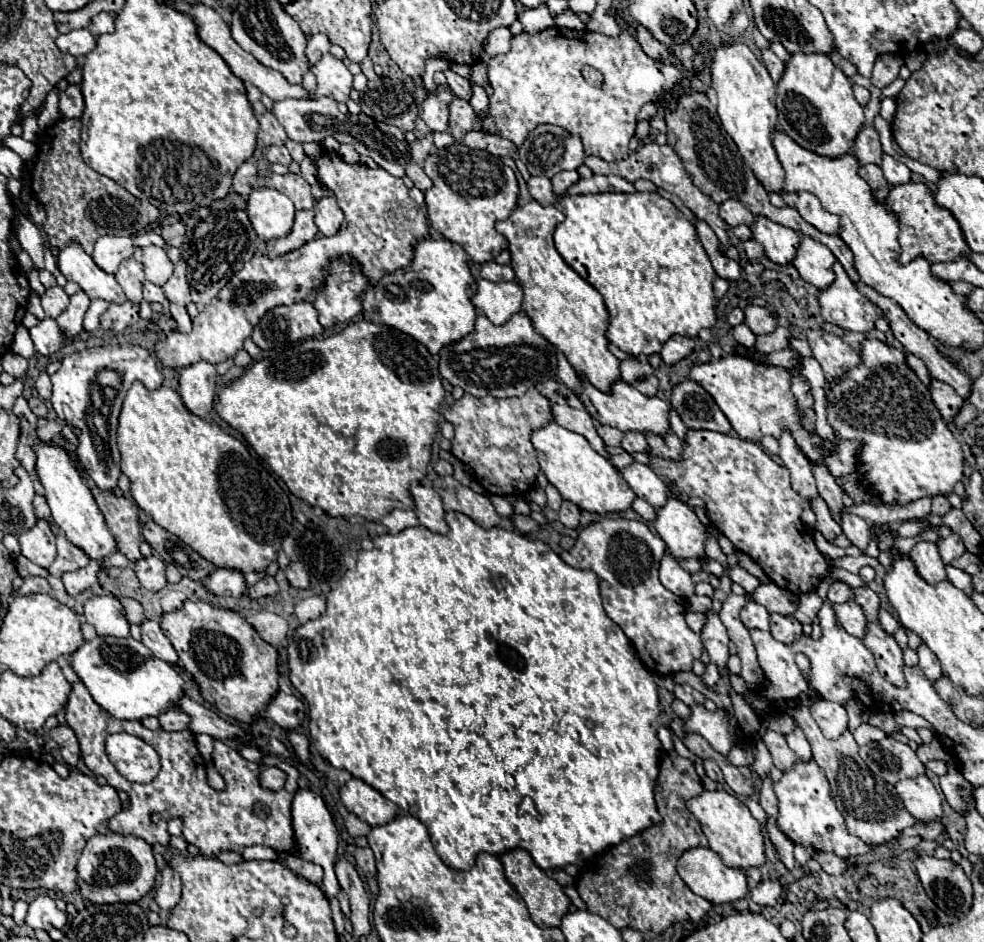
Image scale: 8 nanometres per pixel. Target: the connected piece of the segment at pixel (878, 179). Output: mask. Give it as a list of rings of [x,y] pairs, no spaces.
[[[874,164],[874,166],[862,166],[862,168],[858,170],[858,176],[868,182],[868,186],[870,186],[870,190],[872,190],[876,202],[882,204],[884,198],[886,198],[886,194],[890,192],[890,184],[886,182],[882,170],[880,170],[876,164]]]

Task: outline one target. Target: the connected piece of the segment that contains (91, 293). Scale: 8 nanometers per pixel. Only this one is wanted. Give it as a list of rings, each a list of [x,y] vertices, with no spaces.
[[[72,242],[66,250],[60,250],[58,268],[66,280],[76,282],[90,300],[100,298],[116,304],[124,304],[128,300],[116,278],[100,270],[94,260],[78,246],[78,242]]]

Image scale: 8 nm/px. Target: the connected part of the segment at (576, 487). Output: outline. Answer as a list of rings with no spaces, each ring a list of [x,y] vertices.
[[[550,422],[548,426],[532,434],[532,444],[538,452],[538,462],[540,462],[544,476],[562,494],[564,500],[576,504],[582,510],[596,512],[596,514],[624,512],[632,506],[636,498],[632,488],[624,482],[618,468],[614,468],[610,460],[594,452],[594,448],[588,444],[584,436],[574,434],[558,426],[556,422]]]

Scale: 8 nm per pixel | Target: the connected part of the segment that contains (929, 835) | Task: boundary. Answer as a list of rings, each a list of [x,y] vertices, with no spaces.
[[[936,820],[928,824],[918,822],[916,825],[904,829],[902,834],[907,836],[922,836],[926,840],[936,840],[942,834],[942,830],[944,830],[942,822]]]

